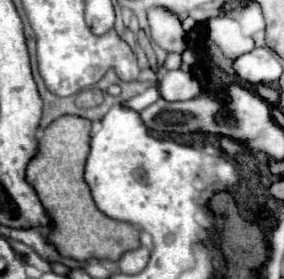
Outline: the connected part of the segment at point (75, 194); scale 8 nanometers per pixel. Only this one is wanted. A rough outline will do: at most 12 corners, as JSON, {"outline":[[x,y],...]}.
{"outline":[[91,122],[45,128],[27,182],[65,258],[111,260],[139,246],[83,180]]}

